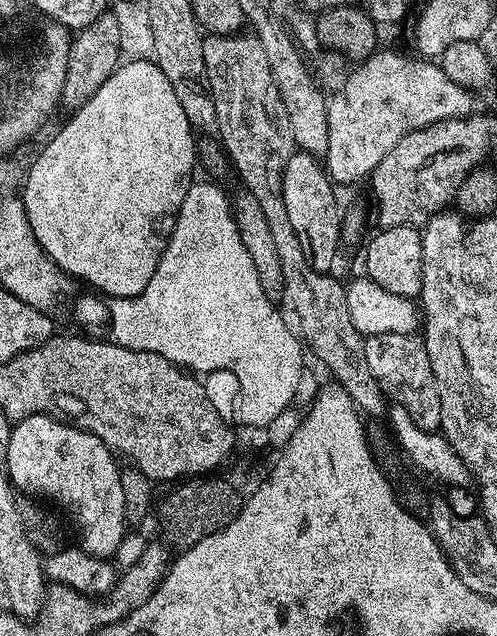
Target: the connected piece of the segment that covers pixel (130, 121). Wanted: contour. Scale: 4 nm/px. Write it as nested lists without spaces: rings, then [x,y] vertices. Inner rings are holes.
[[[135,59],[133,61],[122,61],[117,70],[77,110],[68,115],[65,127],[42,148],[37,154],[37,159],[29,166],[29,175],[25,178],[25,191],[19,194],[19,201],[25,210],[27,224],[31,226],[31,232],[35,240],[41,245],[41,250],[57,265],[60,270],[69,275],[70,279],[78,283],[86,282],[89,286],[94,286],[106,299],[115,298],[138,298],[151,284],[151,276],[155,276],[155,268],[159,268],[159,260],[163,256],[169,239],[173,237],[173,229],[177,223],[177,215],[181,213],[183,196],[187,196],[191,183],[194,181],[193,169],[199,166],[199,142],[195,137],[193,125],[187,120],[187,112],[183,112],[183,104],[179,104],[179,96],[175,96],[175,88],[171,88],[171,83],[167,76],[158,68],[157,63],[147,59]]]

